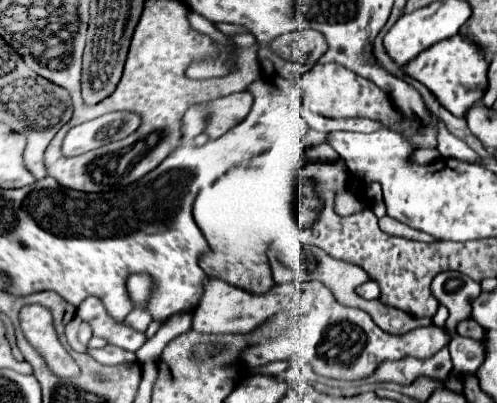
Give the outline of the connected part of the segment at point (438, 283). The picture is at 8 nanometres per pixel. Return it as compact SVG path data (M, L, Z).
M441 272L431 282L433 296L449 308L447 328L455 330L461 320L470 318L471 304L481 294L479 282L461 272Z

